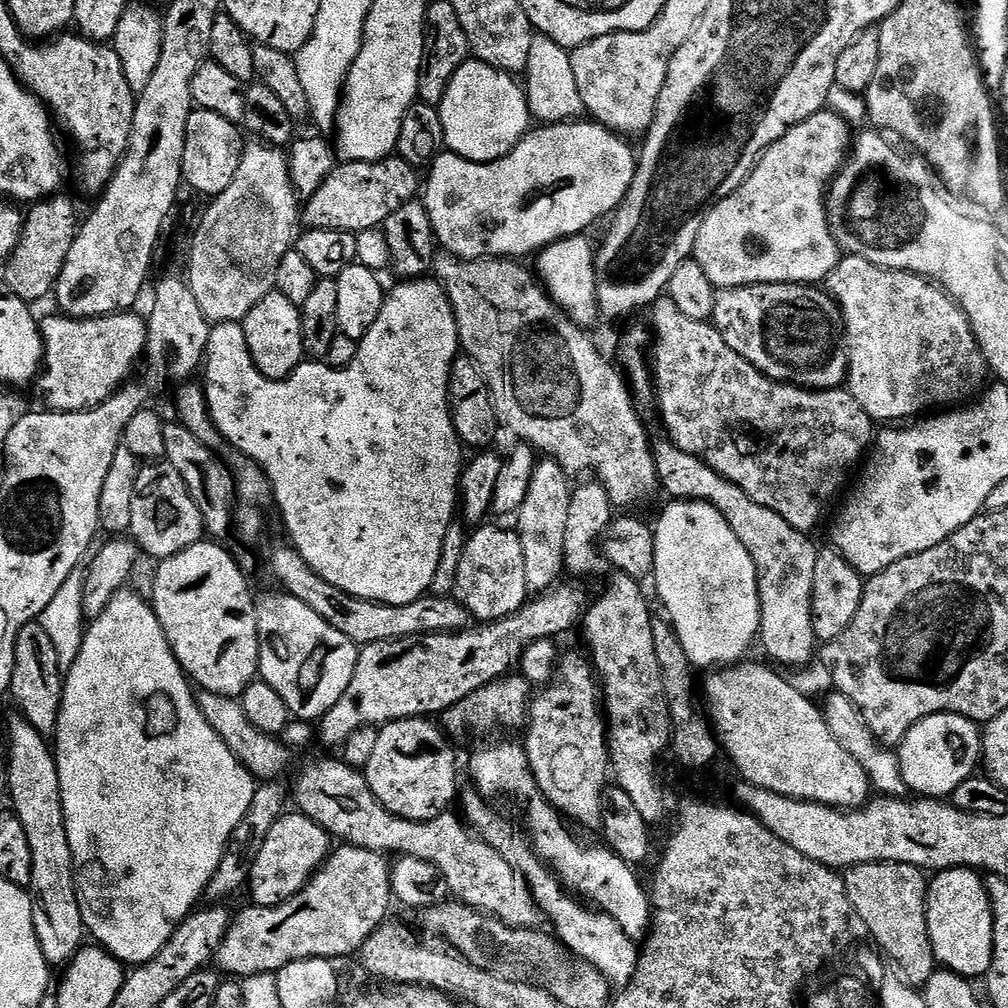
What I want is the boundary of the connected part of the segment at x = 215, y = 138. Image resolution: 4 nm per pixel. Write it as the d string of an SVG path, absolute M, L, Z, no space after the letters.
M193 114L186 126L185 153L182 157L182 170L184 171L183 183L188 184L196 192L201 192L207 198L215 198L224 192L230 182L233 181L234 172L238 170L240 156L246 147L246 140L240 137L241 129L231 124L229 120L223 120L220 116L211 114Z

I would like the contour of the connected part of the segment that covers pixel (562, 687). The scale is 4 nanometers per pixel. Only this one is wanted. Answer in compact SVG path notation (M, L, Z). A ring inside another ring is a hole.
M565 651L559 657L552 682L543 685L537 691L540 693L531 697L526 720L528 737L522 740L522 747L541 794L560 811L560 815L573 825L581 824L584 828L600 830L604 826L604 787L610 784L610 736L606 731L606 720L604 728L604 720L600 717L602 692L598 687L598 677L591 659L583 651L580 652Z

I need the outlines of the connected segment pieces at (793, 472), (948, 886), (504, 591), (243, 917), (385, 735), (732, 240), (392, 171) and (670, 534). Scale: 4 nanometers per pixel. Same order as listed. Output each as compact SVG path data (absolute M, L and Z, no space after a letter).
M669 298L657 300L651 307L651 312L652 324L656 327L656 334L654 330L656 353L650 356L651 363L656 363L656 368L654 366L654 396L660 399L660 412L664 415L665 426L668 427L667 439L677 448L681 448L683 452L701 457L704 463L711 466L719 476L724 476L732 484L737 484L751 500L758 502L758 506L766 506L770 510L774 510L774 514L786 518L786 522L790 522L790 526L794 526L794 530L805 534L815 533L814 530L820 524L820 515L823 514L824 507L839 494L840 487L847 482L848 475L852 472L852 467L859 462L860 455L862 455L862 460L873 443L874 421L872 417L864 413L862 406L858 406L858 402L846 390L797 388L794 384L780 384L777 380L764 376L746 358L742 358L742 354L738 354L734 350L730 350L730 346L726 346L726 342L715 324L707 320L692 321L690 318L684 317Z
M970 868L940 870L928 886L928 942L941 969L967 978L987 977L992 965L992 898L979 871Z
M492 522L477 527L476 532L464 544L460 552L460 561L456 564L456 584L460 587L458 600L468 609L477 621L502 620L514 614L530 599L526 584L526 564L522 559L520 535L511 527L495 528Z
M344 844L343 846L340 846L340 849L338 849L337 852L335 849L335 851L329 855L328 859L324 861L324 867L318 869L315 874L312 875L312 881L310 881L298 894L294 894L294 898L290 898L286 902L282 902L273 908L258 908L255 906L247 906L248 908L242 909L240 913L237 911L232 921L232 926L228 930L227 938L224 939L222 946L216 952L216 958L214 961L215 967L219 969L221 973L229 972L227 975L232 978L251 978L258 975L266 975L268 973L278 974L286 966L290 966L299 960L335 961L337 959L336 956L355 957L357 953L359 953L359 950L363 944L367 944L369 941L371 941L374 933L377 931L377 929L379 929L376 927L378 927L379 924L387 918L388 907L390 907L391 904L394 904L391 884L392 869L389 862L387 863L384 860L387 859L385 859L381 853L371 852L365 848L355 848L353 844Z
M431 719L391 720L383 725L372 744L368 765L363 765L364 777L370 790L387 812L401 816L403 820L433 820L449 811L448 803L456 796L456 752L451 748L449 737Z
M825 118L807 120L798 126L794 126L788 133L778 142L774 142L770 147L761 154L760 159L756 162L756 167L752 169L752 173L744 179L744 184L738 186L738 190L734 190L726 198L717 200L707 212L704 213L704 221L700 224L698 230L698 238L696 239L696 251L694 253L694 261L702 268L706 274L706 278L716 290L726 288L746 288L750 284L798 284L801 286L816 286L819 282L827 281L828 275L840 265L842 259L842 249L836 242L834 229L828 222L828 205L826 203L826 193L828 185L832 183L833 176L840 171L849 151L850 144L846 139L840 137L840 132Z
M389 158L387 160L375 160L373 164L370 162L344 162L332 169L332 172L326 178L326 182L322 182L322 186L318 186L318 190L314 190L312 196L307 197L302 204L302 224L305 229L320 229L322 231L343 234L343 232L352 232L351 234L359 234L370 230L371 228L380 228L390 218L390 214L394 214L394 210L402 210L404 204L413 203L417 199L418 193L422 188L422 180L416 177L417 169L413 165L401 158Z
M669 501L668 506L661 512L658 522L654 524L654 571L652 575L652 582L656 584L658 596L666 610L667 619L672 625L672 628L678 634L680 643L687 658L693 664L695 669L708 668L704 670L712 670L716 667L734 666L741 663L747 656L745 656L753 642L757 639L760 632L761 624L761 610L760 610L760 595L758 594L757 586L757 572L758 569L754 566L753 559L750 557L750 552L746 550L746 546L739 541L738 536L731 530L730 524L726 522L726 518L722 517L720 511L716 507L710 506L704 501Z

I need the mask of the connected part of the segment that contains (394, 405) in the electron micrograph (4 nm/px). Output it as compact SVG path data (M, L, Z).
M408 278L400 282L393 292L389 291L385 295L381 313L358 343L357 356L348 364L346 370L333 370L324 362L304 362L297 371L288 375L287 380L265 380L254 366L243 335L238 334L237 325L218 324L208 333L208 351L202 365L202 389L207 400L211 424L217 433L221 437L224 435L234 447L241 448L246 454L244 456L256 462L268 475L272 495L275 497L274 504L280 507L280 512L284 515L284 524L288 527L287 539L309 564L310 570L331 586L336 586L338 590L356 599L388 604L391 607L406 606L424 596L431 589L428 587L435 582L436 571L440 568L440 555L443 554L444 543L448 540L448 527L452 524L452 515L457 515L458 512L462 445L452 424L448 390L452 382L453 367L462 349L458 322L452 303L444 293L444 285L432 278Z

